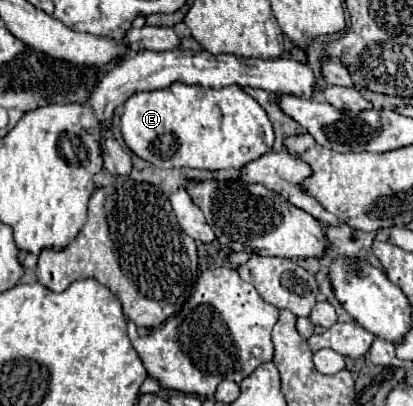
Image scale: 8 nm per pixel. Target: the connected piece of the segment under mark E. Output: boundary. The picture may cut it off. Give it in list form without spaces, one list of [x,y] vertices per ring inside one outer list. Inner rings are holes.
[[[174,82],[168,88],[152,90],[152,92],[136,92],[124,104],[122,114],[122,136],[126,146],[146,162],[158,168],[200,168],[200,170],[224,170],[234,168],[240,170],[246,162],[260,158],[262,154],[272,150],[274,130],[264,112],[264,108],[246,94],[240,86],[224,86],[224,88],[204,88],[204,86],[188,86],[182,82]]]

